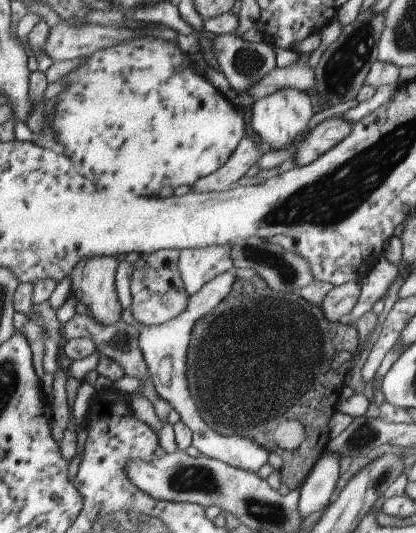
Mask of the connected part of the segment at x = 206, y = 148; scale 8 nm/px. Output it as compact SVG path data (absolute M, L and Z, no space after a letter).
M151 34L125 40L123 44L115 44L111 48L103 48L95 54L89 54L85 63L77 67L65 77L68 89L64 89L56 103L55 118L51 120L51 126L57 132L56 140L65 147L65 154L69 154L75 170L81 176L89 178L97 186L115 186L117 190L131 190L137 196L153 196L157 190L168 186L176 189L186 185L193 187L193 184L216 172L223 163L227 162L237 149L239 142L246 136L244 126L244 114L237 110L230 100L208 80L205 72L199 72L195 68L193 58L183 53L175 42L165 42L163 38L153 38Z

